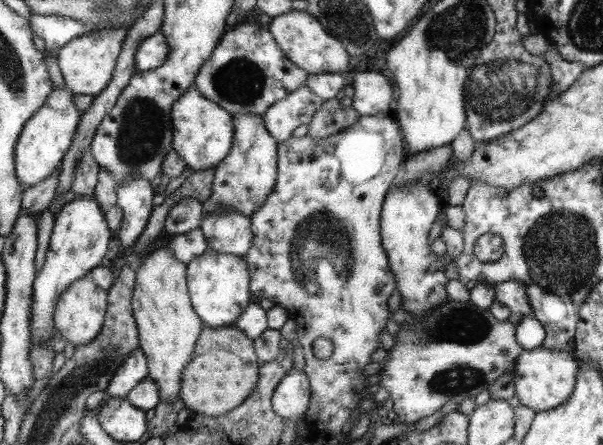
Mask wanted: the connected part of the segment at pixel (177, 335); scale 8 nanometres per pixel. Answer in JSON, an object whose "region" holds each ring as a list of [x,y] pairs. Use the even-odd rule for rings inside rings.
{"region":[[[152,248],[143,257],[143,265],[137,272],[133,293],[133,315],[140,332],[140,347],[148,357],[149,374],[156,383],[162,402],[173,402],[181,394],[185,368],[196,357],[197,340],[206,327],[201,316],[193,308],[188,286],[188,266],[173,255],[172,249]]]}

